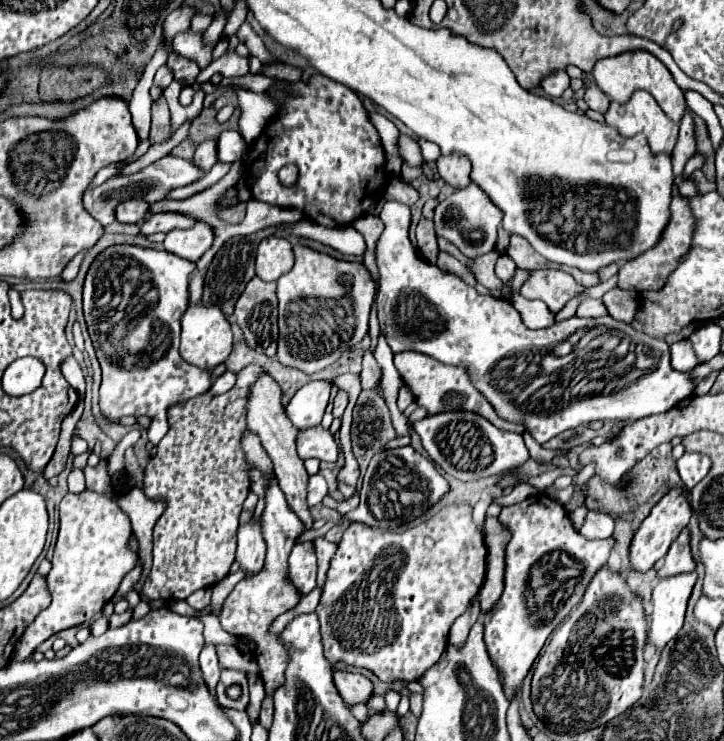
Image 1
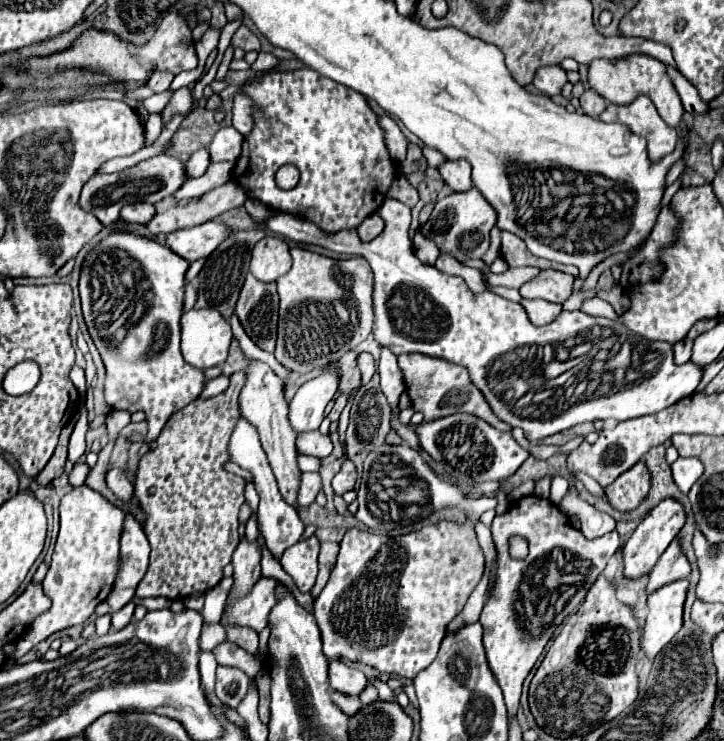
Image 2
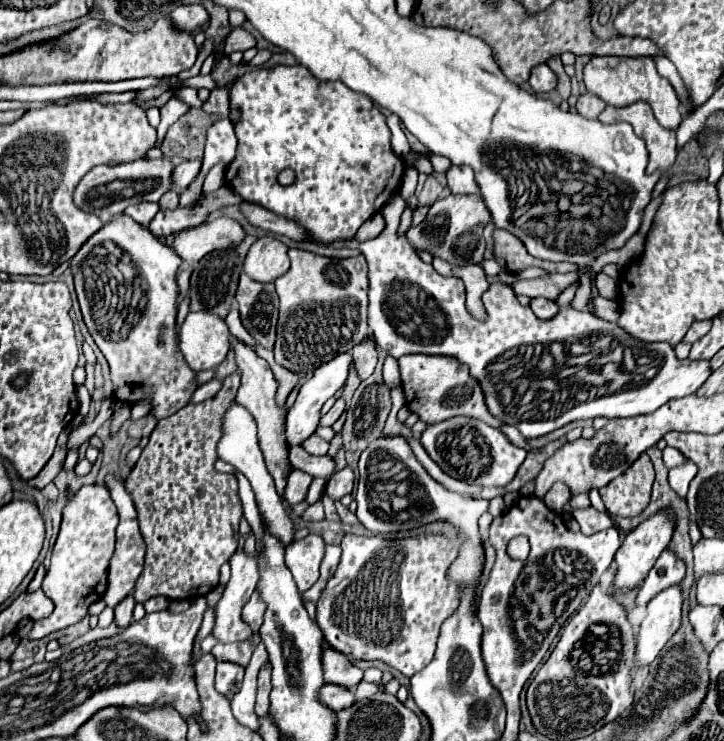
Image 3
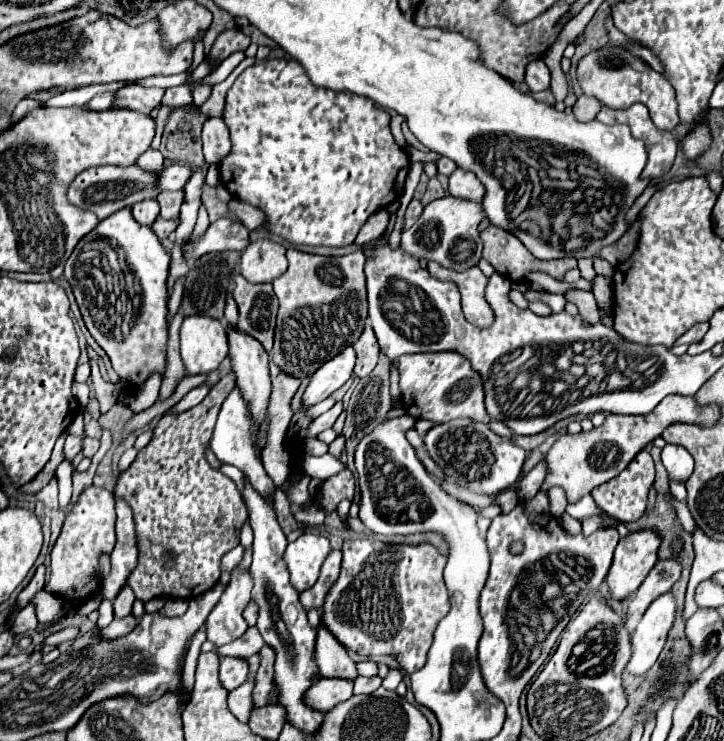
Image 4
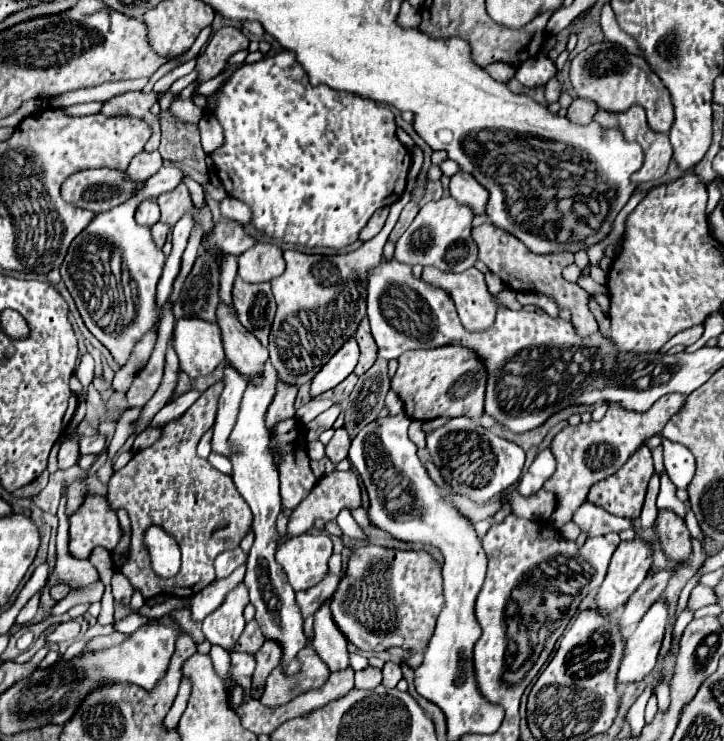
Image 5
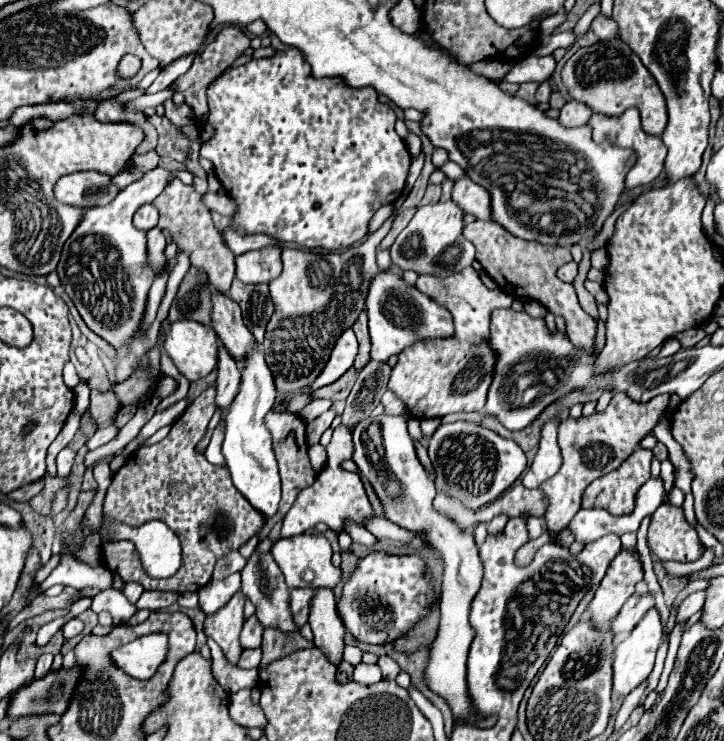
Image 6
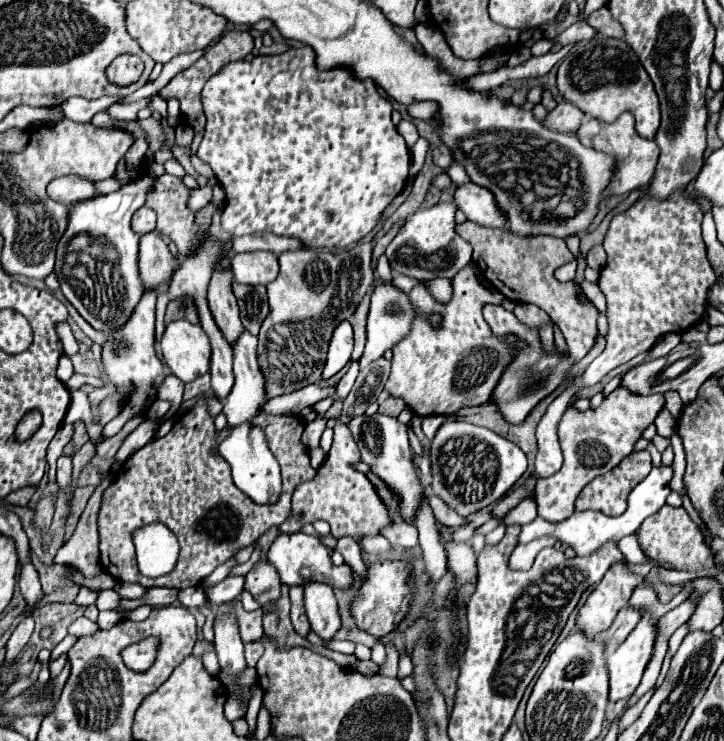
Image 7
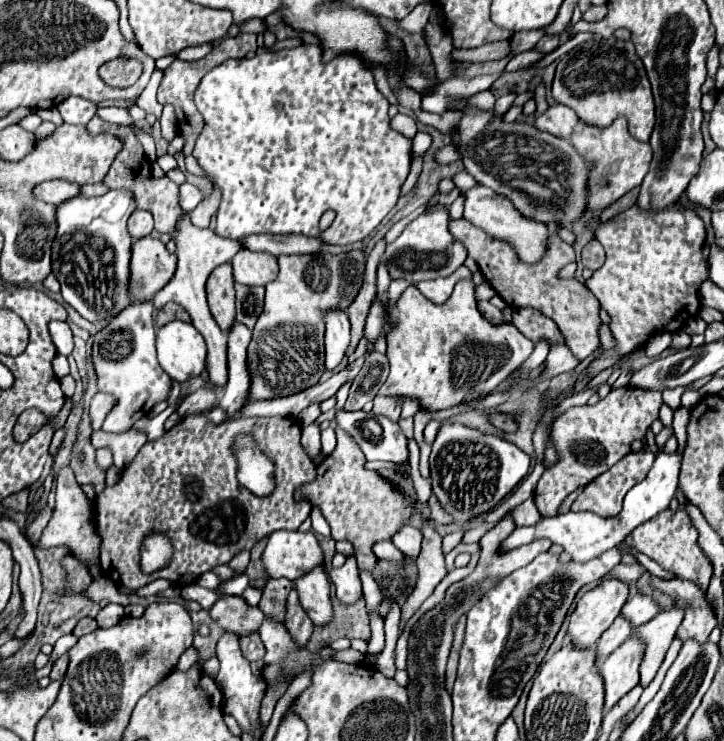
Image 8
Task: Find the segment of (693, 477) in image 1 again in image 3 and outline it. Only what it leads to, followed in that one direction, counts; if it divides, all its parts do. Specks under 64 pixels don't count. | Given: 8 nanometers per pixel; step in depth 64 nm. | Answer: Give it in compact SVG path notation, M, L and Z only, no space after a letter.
M692 462L680 466L680 468L672 468L670 470L670 486L672 490L680 496L680 498L686 498L688 492L688 484L692 480L692 476L696 474L696 466Z

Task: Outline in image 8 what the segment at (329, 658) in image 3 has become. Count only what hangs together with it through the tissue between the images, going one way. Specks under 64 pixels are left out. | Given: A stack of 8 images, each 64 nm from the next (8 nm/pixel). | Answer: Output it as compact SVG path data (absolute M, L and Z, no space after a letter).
M318 564L310 572L294 580L294 588L300 596L300 604L314 624L328 624L332 620L330 584L324 574L324 566Z

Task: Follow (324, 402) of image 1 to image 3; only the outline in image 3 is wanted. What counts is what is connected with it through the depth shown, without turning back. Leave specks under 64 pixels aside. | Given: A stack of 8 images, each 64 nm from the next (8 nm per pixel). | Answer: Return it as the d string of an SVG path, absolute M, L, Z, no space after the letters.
M340 354L336 356L334 360L330 360L328 364L320 366L314 376L302 384L300 388L300 394L296 398L296 404L288 410L288 416L286 416L286 438L288 438L288 444L294 446L294 444L302 444L308 436L314 434L316 426L318 426L318 420L320 420L320 408L322 404L332 398L346 382L348 378L348 370L350 370L350 364L352 364L352 356L350 354Z

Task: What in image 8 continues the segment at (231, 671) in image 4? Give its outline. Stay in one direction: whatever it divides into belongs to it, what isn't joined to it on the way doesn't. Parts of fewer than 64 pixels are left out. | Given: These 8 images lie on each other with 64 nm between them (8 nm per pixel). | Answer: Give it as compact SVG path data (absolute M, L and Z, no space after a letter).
M252 632L252 634L248 634L248 636L240 636L240 650L242 650L242 656L244 656L248 662L262 660L264 654L266 654L264 642L260 640L260 634L258 634L258 632Z

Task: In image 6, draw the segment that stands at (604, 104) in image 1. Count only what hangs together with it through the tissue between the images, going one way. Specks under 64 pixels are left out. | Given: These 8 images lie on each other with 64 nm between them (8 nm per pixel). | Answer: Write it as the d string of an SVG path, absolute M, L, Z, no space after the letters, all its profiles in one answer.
M574 100L566 102L564 108L560 110L560 116L558 116L558 122L566 128L572 128L572 126L584 126L588 122L588 118L592 116L590 108L586 108L584 104L578 104Z

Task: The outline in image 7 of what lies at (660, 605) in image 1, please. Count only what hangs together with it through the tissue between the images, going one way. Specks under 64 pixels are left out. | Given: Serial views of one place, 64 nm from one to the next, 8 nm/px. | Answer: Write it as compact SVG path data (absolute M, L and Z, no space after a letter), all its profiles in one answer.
M642 618L634 632L608 656L606 668L610 678L610 706L620 698L630 696L642 678L646 660L654 646L654 620Z

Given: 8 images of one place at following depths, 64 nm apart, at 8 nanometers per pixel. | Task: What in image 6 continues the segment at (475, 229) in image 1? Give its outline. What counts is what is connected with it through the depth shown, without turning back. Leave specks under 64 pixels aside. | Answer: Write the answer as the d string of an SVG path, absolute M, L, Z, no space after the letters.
M452 200L420 206L410 224L398 234L398 238L390 246L390 258L392 264L398 266L398 272L414 270L418 276L430 274L446 278L470 266L474 262L476 250L474 244L462 236L462 214L464 212Z

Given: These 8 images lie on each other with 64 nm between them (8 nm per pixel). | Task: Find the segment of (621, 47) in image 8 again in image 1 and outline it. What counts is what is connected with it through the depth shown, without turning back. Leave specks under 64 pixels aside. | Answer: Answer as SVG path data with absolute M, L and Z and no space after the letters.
M626 52L626 54L616 56L616 58L602 58L594 64L592 78L594 78L596 86L614 102L626 102L626 100L630 100L630 96L636 90L646 90L654 96L654 100L658 102L662 112L672 122L680 122L682 114L686 112L684 94L682 94L680 86L674 82L670 70L656 56L652 56L648 52Z

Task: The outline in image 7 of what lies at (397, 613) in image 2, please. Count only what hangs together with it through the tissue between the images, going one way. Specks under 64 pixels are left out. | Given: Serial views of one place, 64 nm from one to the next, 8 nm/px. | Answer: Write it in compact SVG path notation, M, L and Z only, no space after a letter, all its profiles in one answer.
M380 562L368 568L366 584L360 590L360 596L354 600L352 616L356 624L370 632L372 636L384 638L392 632L392 628L406 616L410 604L410 580L408 580L410 566L406 562Z

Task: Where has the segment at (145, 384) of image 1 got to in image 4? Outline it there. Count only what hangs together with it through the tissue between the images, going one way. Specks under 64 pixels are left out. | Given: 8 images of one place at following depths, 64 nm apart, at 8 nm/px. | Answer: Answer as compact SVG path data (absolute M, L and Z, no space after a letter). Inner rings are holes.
M128 206L114 212L106 220L100 220L98 226L76 244L74 252L70 254L64 266L64 278L72 286L74 298L78 302L88 332L110 356L118 376L128 378L132 390L138 384L142 384L154 370L160 374L164 372L166 340L168 340L168 328L166 328L168 266L170 266L170 254L162 248L160 240L154 236L150 226L142 226L134 220ZM110 252L116 252L116 272L110 266Z

